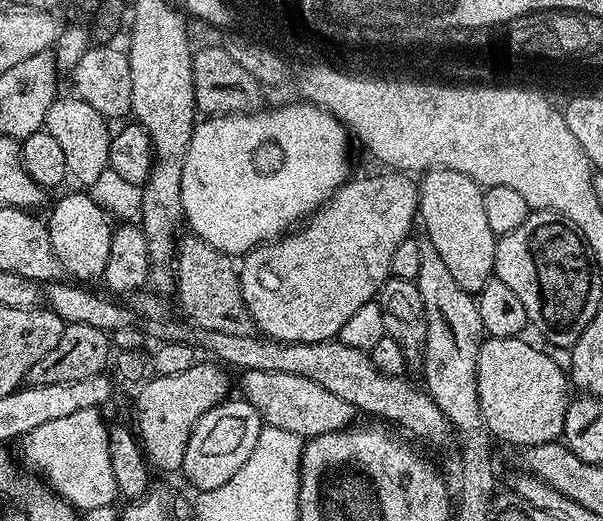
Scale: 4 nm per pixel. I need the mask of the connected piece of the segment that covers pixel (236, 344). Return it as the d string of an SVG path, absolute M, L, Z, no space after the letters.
M161 316L154 317L152 321L150 321L153 323L150 324L149 328L147 327L148 337L150 339L151 337L157 338L156 341L158 343L163 342L187 342L190 344L196 343L198 347L200 347L199 345L201 345L202 348L205 349L207 353L209 353L206 355L212 356L214 359L220 360L222 363L228 364L230 367L238 366L239 368L238 371L241 372L247 370L258 370L259 372L291 372L295 376L307 376L307 380L315 380L315 384L323 384L323 388L327 388L327 392L335 392L335 396L339 396L339 400L347 400L348 402L350 402L351 405L353 405L353 407L355 407L355 409L362 415L374 414L374 416L377 417L374 419L384 420L386 423L394 422L394 424L393 423L389 424L392 424L394 427L402 426L402 428L401 427L397 428L400 428L402 431L404 431L406 435L408 435L407 433L414 434L415 437L422 438L423 441L430 442L430 444L433 446L445 446L448 444L449 438L451 442L451 427L449 425L449 421L447 420L447 416L443 416L443 412L439 410L439 404L435 404L435 400L433 399L433 397L430 396L428 390L422 388L420 385L418 385L418 383L417 387L415 383L408 382L407 380L408 377L402 376L400 378L396 378L395 376L387 376L383 372L379 372L379 368L375 368L375 364L373 363L373 361L370 360L368 353L366 353L366 351L364 350L360 350L359 348L347 348L347 344L343 344L342 342L336 340L330 340L327 342L277 342L273 338L258 336L256 333L248 334L247 336L235 336L234 334L228 334L227 332L211 332L210 330L199 330L197 329L196 326L190 324L188 321L185 320L180 320L181 322L176 322L175 319L169 318L166 320L166 322L164 322L163 319L164 317Z

